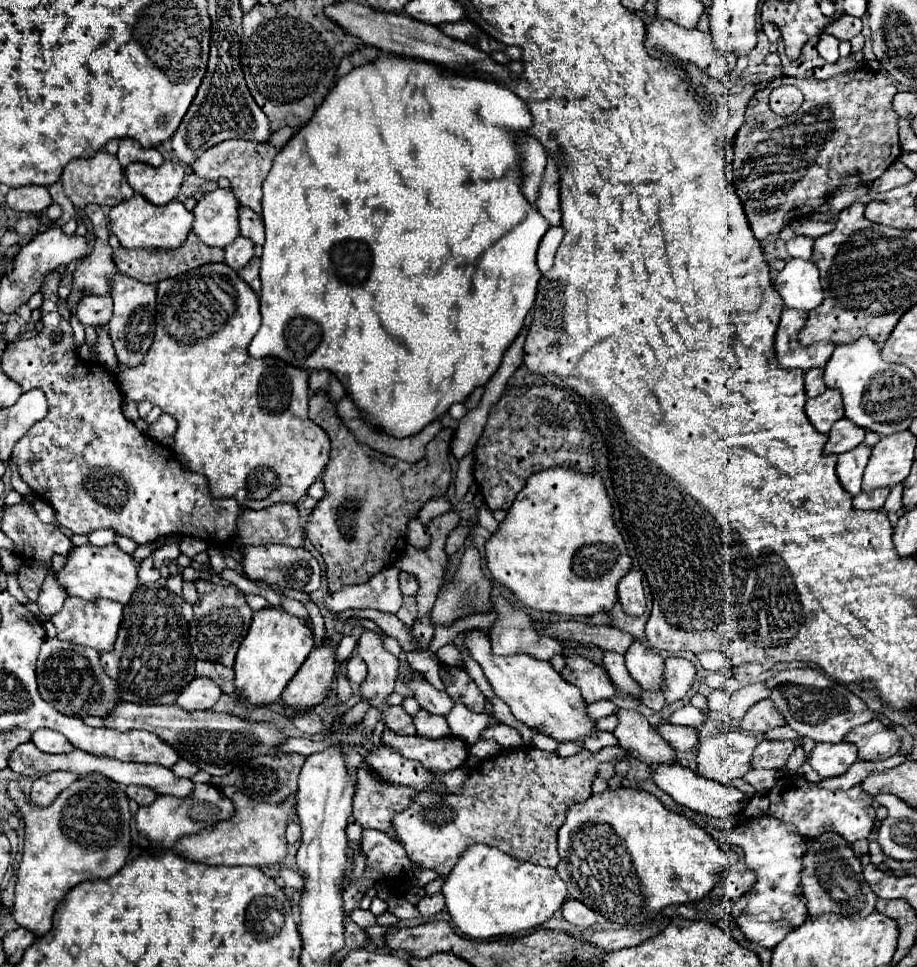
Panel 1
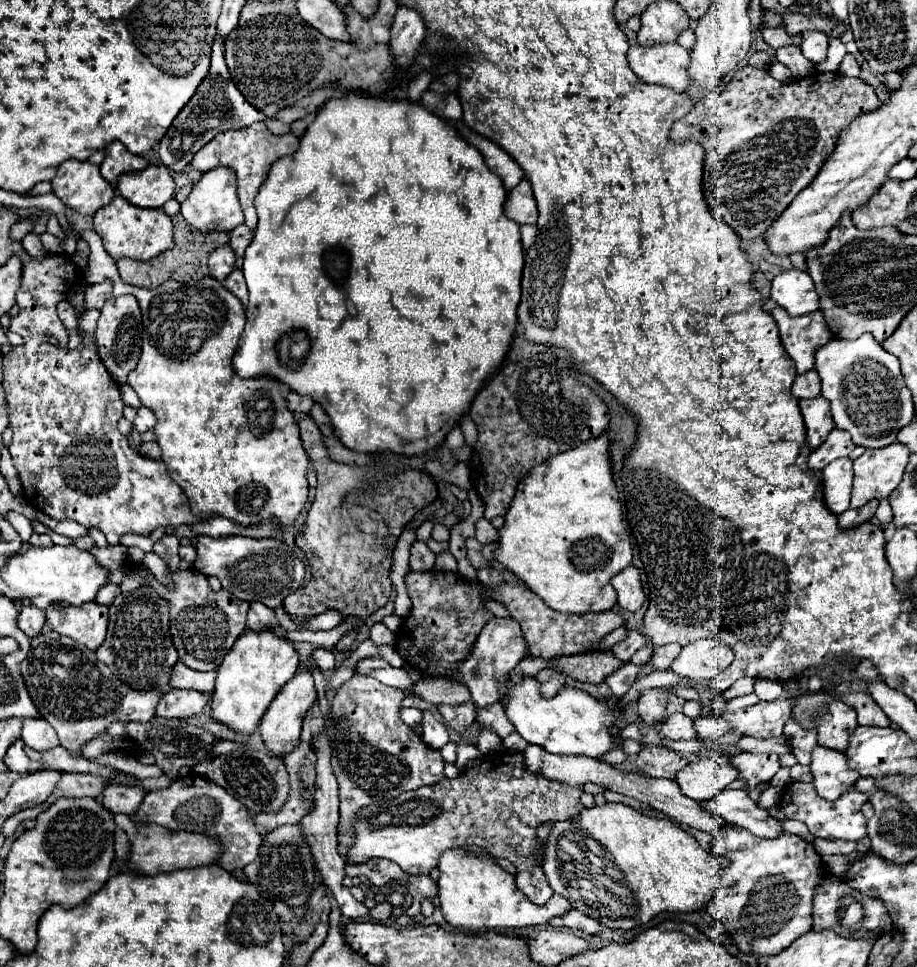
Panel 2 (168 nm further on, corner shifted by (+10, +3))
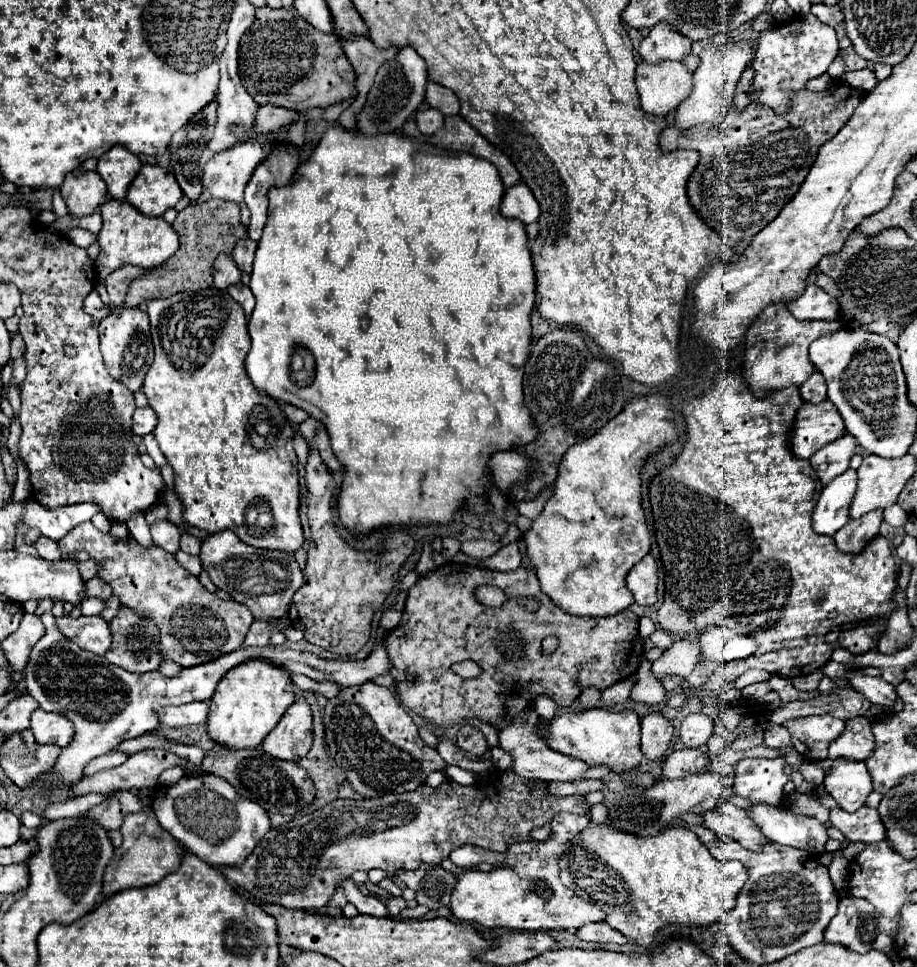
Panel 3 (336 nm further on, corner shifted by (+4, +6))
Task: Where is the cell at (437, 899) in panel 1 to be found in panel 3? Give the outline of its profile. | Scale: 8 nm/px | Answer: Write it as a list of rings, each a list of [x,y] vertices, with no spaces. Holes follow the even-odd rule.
[[[417,905],[414,908],[406,907],[399,914],[401,920],[417,920],[421,919],[428,913],[429,909],[423,905]]]

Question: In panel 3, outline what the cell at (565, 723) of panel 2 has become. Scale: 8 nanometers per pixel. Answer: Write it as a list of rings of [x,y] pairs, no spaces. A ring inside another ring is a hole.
[[[568,709],[558,713],[558,717],[550,723],[550,733],[546,743],[564,755],[580,759],[590,767],[608,765],[614,773],[626,773],[640,767],[642,751],[640,751],[640,717],[634,711],[616,711],[616,709],[588,709],[578,713]]]

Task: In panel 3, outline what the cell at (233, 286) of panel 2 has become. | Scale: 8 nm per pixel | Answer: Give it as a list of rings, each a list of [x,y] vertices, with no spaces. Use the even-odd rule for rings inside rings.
[[[238,283],[238,285],[232,285],[228,289],[228,293],[230,293],[230,297],[234,297],[234,301],[238,301],[242,305],[246,319],[250,319],[252,309],[254,309],[254,295],[252,295],[252,291],[246,285]]]

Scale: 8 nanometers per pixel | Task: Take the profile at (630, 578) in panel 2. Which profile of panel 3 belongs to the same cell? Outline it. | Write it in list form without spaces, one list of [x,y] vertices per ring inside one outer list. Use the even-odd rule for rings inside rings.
[[[646,555],[640,563],[636,563],[630,569],[626,583],[638,605],[654,605],[656,603],[656,583],[658,583],[658,565],[654,557]]]

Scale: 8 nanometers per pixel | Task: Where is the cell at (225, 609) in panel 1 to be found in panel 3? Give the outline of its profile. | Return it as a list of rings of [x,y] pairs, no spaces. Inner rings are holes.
[[[90,521],[72,529],[58,541],[62,553],[86,551],[98,565],[98,577],[106,581],[114,595],[120,599],[120,607],[134,609],[140,617],[150,617],[160,629],[160,653],[164,659],[172,659],[180,667],[192,667],[206,661],[214,661],[238,647],[254,621],[250,609],[236,601],[222,601],[218,595],[208,593],[198,577],[182,569],[176,559],[162,547],[142,547],[132,535],[116,539],[110,533],[100,533]]]

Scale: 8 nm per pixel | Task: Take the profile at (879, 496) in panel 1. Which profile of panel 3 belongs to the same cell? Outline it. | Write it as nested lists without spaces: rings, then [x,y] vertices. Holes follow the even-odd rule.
[[[880,509],[864,515],[858,521],[850,519],[834,535],[834,543],[836,543],[838,551],[858,555],[862,551],[862,547],[866,547],[880,533],[880,523],[882,523],[882,511]]]

